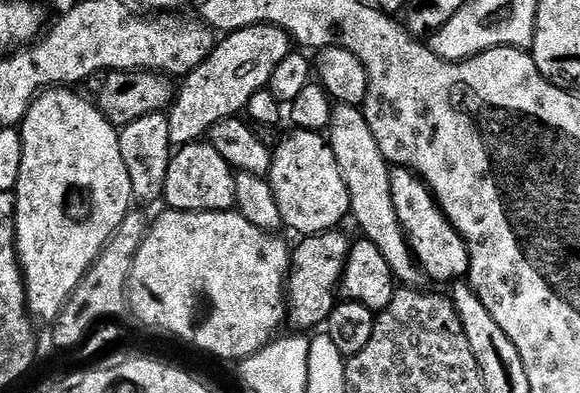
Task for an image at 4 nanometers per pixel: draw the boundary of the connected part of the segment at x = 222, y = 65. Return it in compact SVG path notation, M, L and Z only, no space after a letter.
M259 23L253 27L247 27L241 31L229 31L217 42L216 48L210 53L210 57L206 61L202 61L202 65L198 65L198 69L194 69L190 74L183 76L182 82L179 84L176 92L176 98L172 100L172 106L167 112L168 124L170 125L170 141L174 145L183 145L186 143L194 143L203 140L205 136L211 132L215 123L223 119L230 119L239 116L241 112L247 108L250 97L254 97L254 93L265 90L267 88L270 77L274 77L274 69L278 69L278 65L288 54L294 49L294 40L288 36L282 29L278 29L269 23Z

